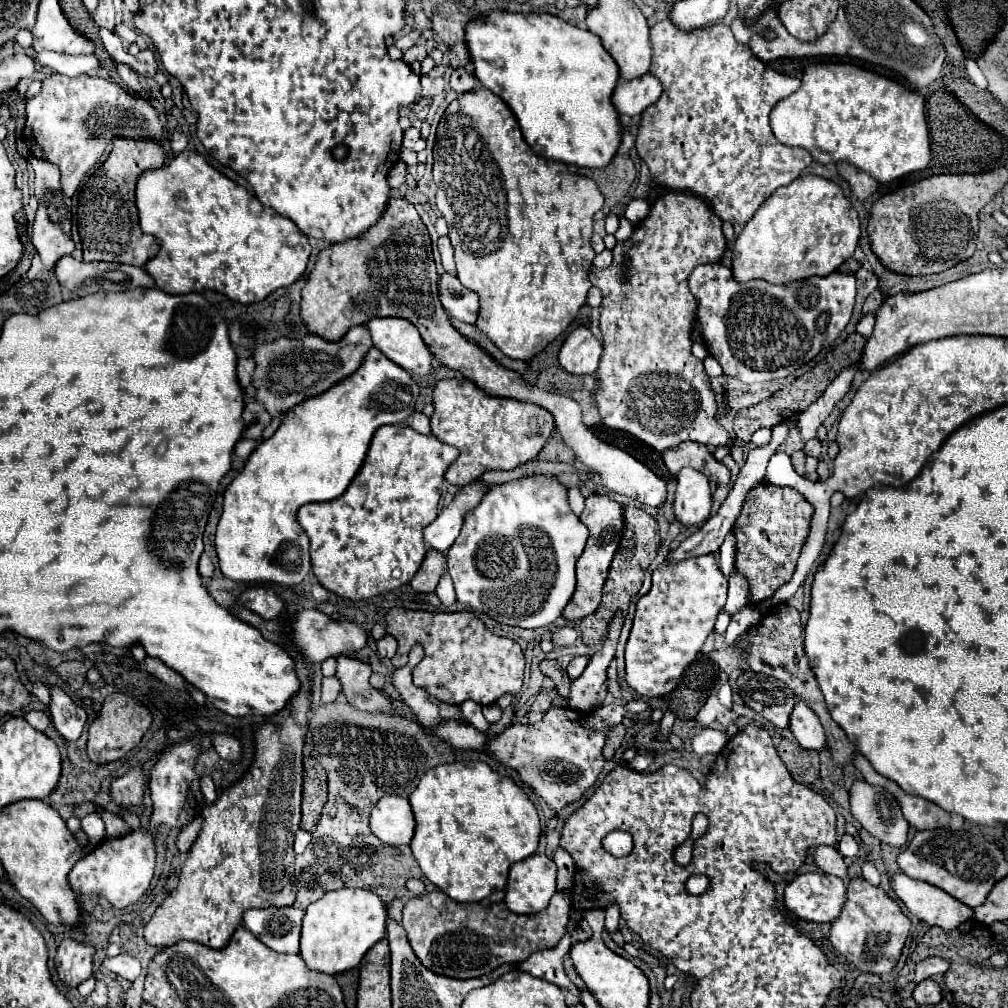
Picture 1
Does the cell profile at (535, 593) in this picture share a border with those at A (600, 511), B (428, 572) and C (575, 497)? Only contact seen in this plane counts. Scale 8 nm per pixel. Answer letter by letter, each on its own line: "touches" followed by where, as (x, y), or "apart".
A: touches (576, 562)
B: touches (447, 564)
C: touches (569, 505)

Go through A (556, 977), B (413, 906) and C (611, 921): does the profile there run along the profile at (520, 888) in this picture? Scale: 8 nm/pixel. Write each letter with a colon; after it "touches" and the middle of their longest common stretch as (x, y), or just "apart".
A: apart
B: touches (527, 913)
C: apart

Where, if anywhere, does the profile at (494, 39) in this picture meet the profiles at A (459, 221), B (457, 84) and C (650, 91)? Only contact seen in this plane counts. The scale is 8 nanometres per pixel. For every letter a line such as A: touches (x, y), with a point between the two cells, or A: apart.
A: touches (521, 131)
B: touches (474, 72)
C: touches (612, 100)

